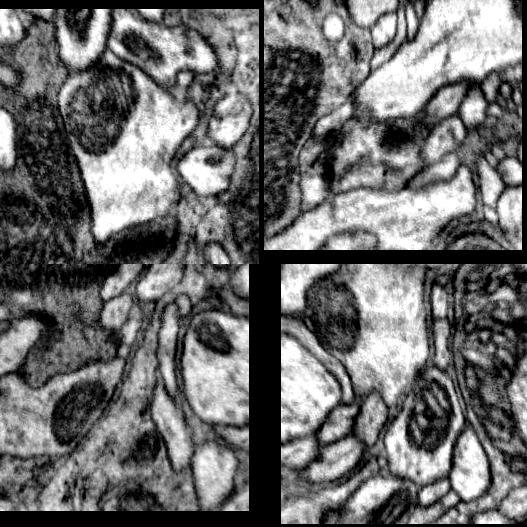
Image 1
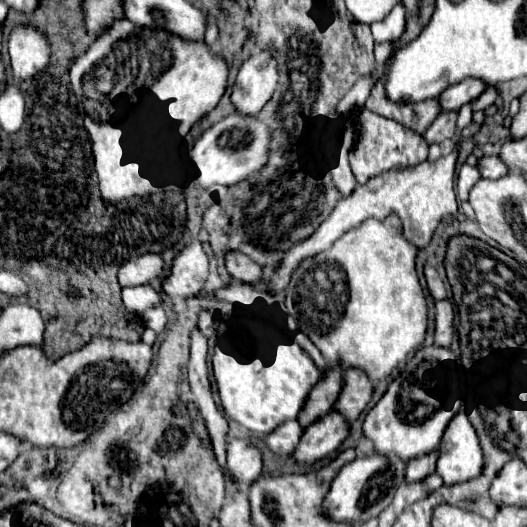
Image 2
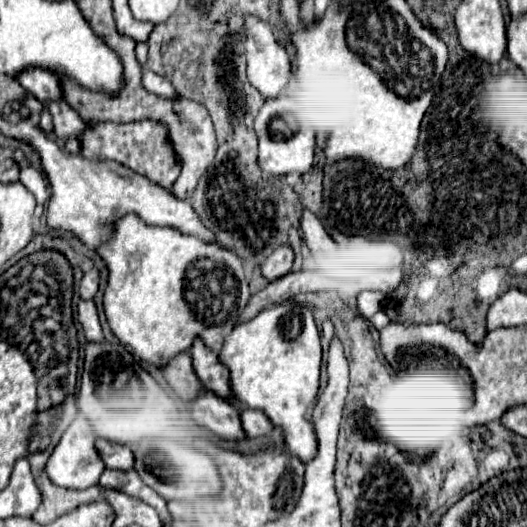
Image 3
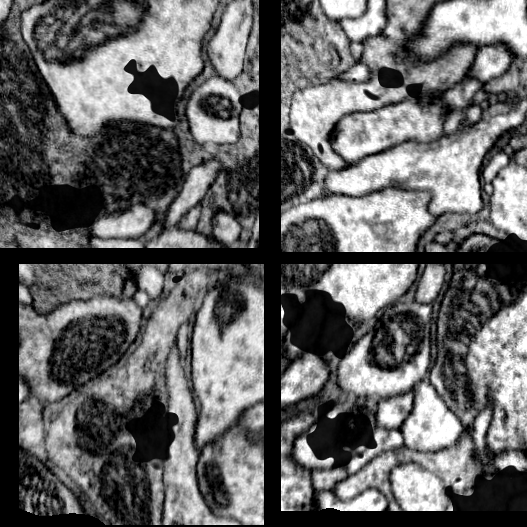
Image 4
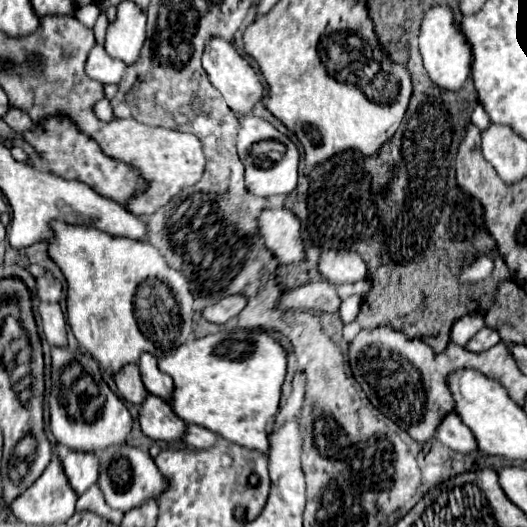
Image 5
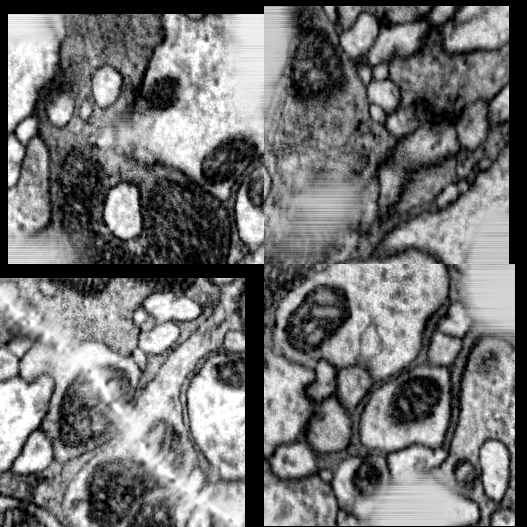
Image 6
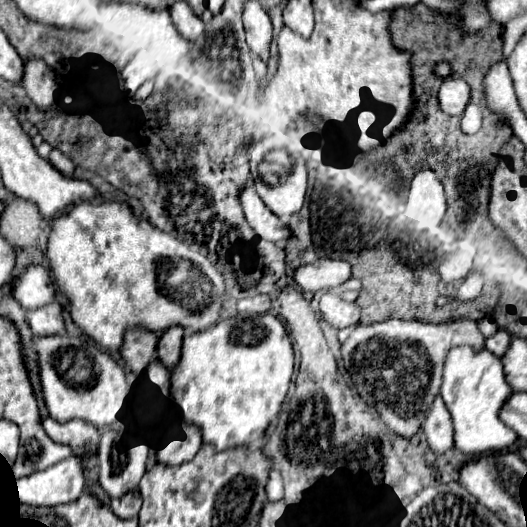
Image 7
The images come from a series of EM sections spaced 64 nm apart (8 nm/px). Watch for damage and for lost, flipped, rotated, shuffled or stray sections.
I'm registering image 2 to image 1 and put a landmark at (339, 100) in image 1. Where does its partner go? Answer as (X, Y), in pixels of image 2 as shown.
(345, 87)

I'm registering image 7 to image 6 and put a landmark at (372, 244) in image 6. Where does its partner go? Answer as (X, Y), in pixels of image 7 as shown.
(131, 209)

